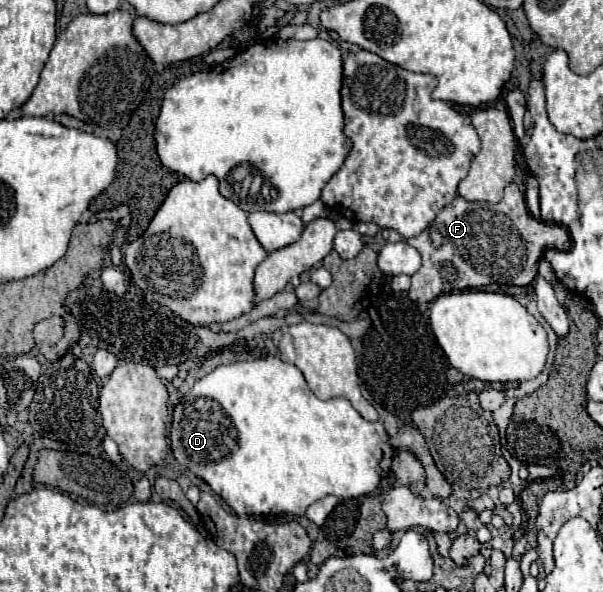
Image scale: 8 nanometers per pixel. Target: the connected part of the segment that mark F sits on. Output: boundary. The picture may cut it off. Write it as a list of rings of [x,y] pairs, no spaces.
[[[510,183],[500,203],[470,203],[454,197],[436,219],[408,243],[422,255],[422,267],[412,277],[410,299],[430,303],[436,297],[462,289],[476,289],[490,283],[526,287],[534,281],[538,259],[548,247],[568,249],[570,239],[564,227],[536,221],[526,209],[524,193]]]

